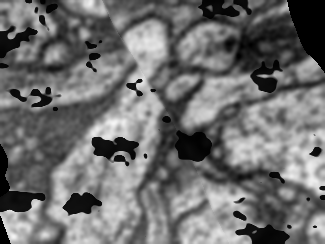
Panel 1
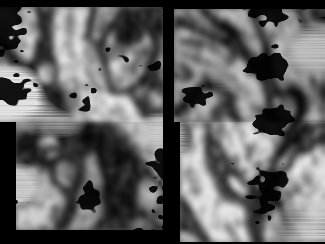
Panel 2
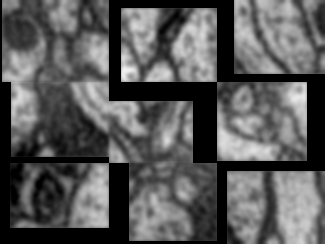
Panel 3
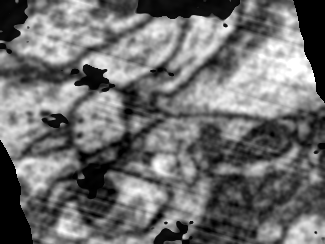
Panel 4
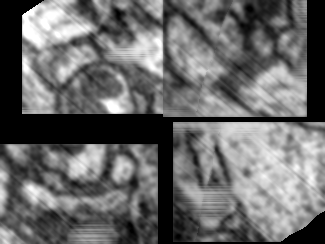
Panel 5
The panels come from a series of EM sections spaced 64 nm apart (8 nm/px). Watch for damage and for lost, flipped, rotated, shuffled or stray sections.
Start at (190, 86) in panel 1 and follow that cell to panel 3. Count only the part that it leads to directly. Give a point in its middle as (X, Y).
(242, 100)

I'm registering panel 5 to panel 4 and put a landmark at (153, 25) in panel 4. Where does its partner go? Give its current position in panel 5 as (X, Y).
(253, 44)

